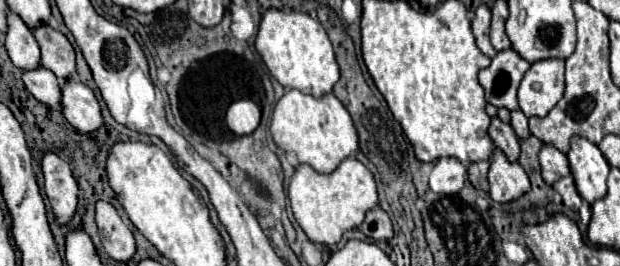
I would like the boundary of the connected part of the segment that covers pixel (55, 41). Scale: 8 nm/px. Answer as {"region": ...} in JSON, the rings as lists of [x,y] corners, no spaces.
{"region":[[[48,24],[32,28],[32,34],[42,52],[40,64],[52,70],[58,80],[70,78],[76,70],[76,62],[74,62],[74,48],[68,42],[68,38]]]}

